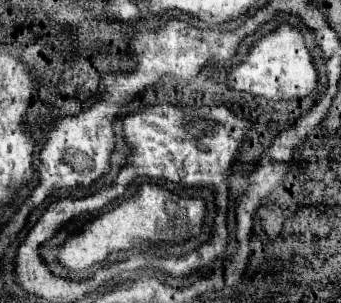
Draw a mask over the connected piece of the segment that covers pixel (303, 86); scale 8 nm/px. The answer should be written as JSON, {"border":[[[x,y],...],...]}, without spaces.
{"border":[[[282,25],[274,33],[262,37],[250,51],[248,59],[234,67],[228,75],[220,73],[220,81],[226,81],[226,85],[246,91],[252,95],[262,95],[268,99],[300,99],[304,95],[310,95],[316,89],[316,69],[312,65],[310,53],[306,51],[302,31]]]}

